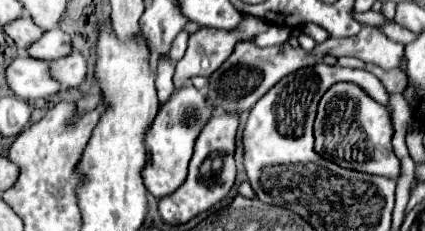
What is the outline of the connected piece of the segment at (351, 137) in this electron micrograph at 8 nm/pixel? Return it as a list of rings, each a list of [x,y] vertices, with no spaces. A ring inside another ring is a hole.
[[[337,83],[327,89],[319,101],[319,111],[315,119],[315,151],[339,163],[341,167],[381,175],[389,179],[399,179],[401,161],[393,151],[393,123],[387,105],[371,99],[355,83]]]

